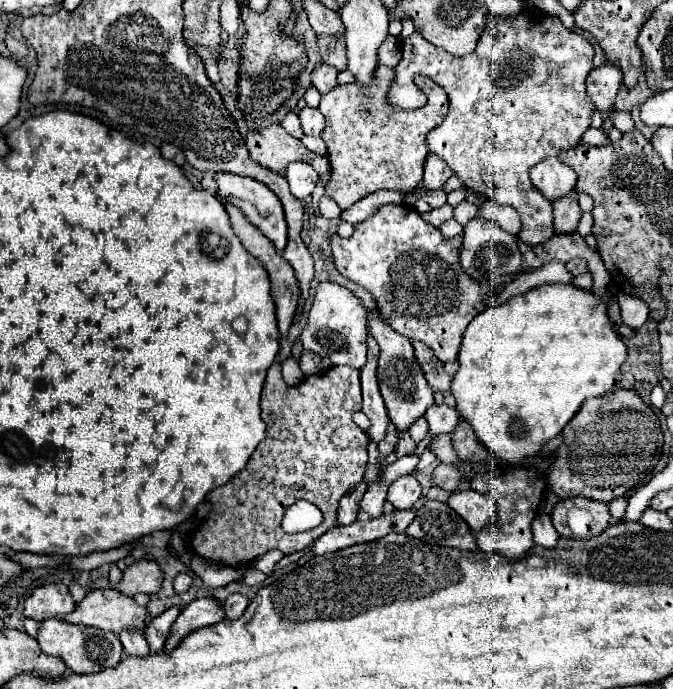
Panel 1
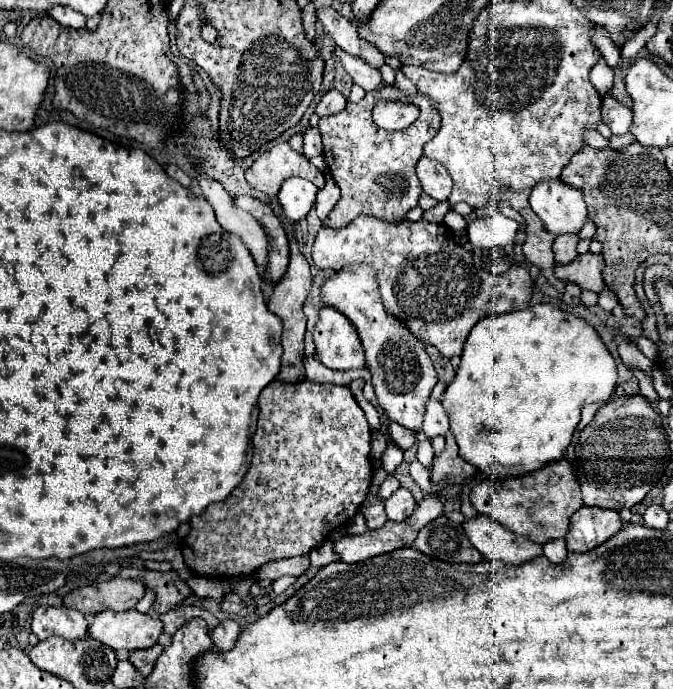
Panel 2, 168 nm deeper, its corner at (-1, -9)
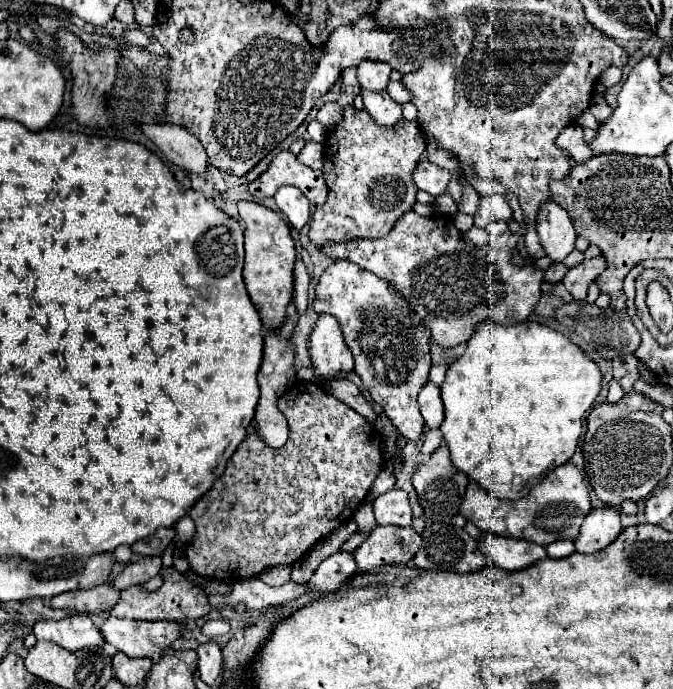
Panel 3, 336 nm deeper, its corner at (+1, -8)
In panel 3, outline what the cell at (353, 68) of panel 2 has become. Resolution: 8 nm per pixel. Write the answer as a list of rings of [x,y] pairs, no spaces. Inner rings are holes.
[[[363,89],[361,91],[363,101],[365,101],[365,111],[371,115],[371,119],[379,125],[379,127],[393,127],[399,123],[399,119],[403,119],[403,111],[401,105],[397,105],[387,91],[383,93],[373,93]]]

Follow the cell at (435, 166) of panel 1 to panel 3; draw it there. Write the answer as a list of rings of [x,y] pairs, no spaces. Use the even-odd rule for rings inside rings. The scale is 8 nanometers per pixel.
[[[421,157],[421,161],[417,163],[417,167],[415,167],[415,171],[413,171],[413,181],[415,181],[415,185],[417,185],[419,189],[427,191],[427,193],[433,195],[433,197],[437,197],[437,195],[441,195],[441,193],[445,191],[449,179],[451,179],[451,173],[449,173],[449,171],[445,171],[443,167],[431,163],[431,161],[425,159],[425,157]]]

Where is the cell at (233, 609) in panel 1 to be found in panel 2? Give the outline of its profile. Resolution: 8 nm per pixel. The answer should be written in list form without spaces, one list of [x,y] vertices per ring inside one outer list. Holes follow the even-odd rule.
[[[231,618],[221,620],[217,624],[217,628],[213,630],[213,644],[215,644],[215,648],[223,650],[223,652],[231,650],[235,640],[237,640],[237,636],[239,636],[239,632],[241,632],[241,626],[235,620],[231,620]]]

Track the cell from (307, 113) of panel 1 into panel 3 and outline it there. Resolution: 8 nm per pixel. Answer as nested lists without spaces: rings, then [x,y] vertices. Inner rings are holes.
[[[315,141],[305,143],[303,151],[299,153],[299,161],[311,169],[323,169],[323,145]]]

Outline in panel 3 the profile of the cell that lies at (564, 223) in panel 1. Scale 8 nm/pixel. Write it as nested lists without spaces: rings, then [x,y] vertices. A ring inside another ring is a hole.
[[[553,263],[553,265],[545,271],[545,281],[557,283],[557,281],[561,281],[561,279],[565,277],[565,273],[567,273],[567,269],[565,269],[563,263]]]

